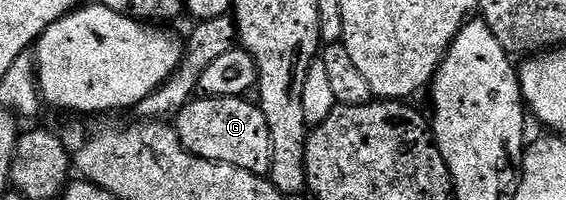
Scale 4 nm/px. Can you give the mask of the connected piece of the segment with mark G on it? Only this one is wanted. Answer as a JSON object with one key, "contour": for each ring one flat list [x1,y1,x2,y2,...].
{"contour":[[195,97,176,115,176,129,182,147,189,154,198,158,232,164,236,168,244,168,253,174,269,175,272,164,272,136,268,136,268,120,264,120,264,112,253,101,240,98,208,98]]}

